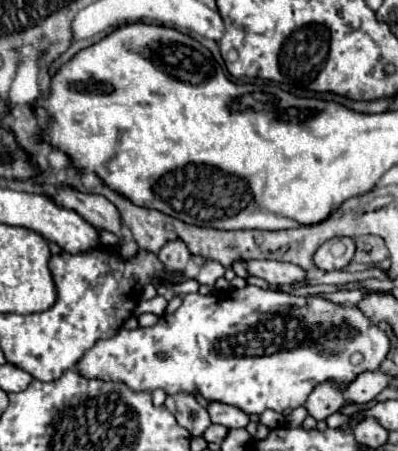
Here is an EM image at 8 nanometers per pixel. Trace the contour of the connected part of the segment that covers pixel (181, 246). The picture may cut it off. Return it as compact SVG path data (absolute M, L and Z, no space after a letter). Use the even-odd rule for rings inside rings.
M173 239L173 241L165 243L165 247L161 247L161 251L157 255L165 263L167 271L181 271L181 269L185 269L187 261L191 259L191 253L181 239Z

